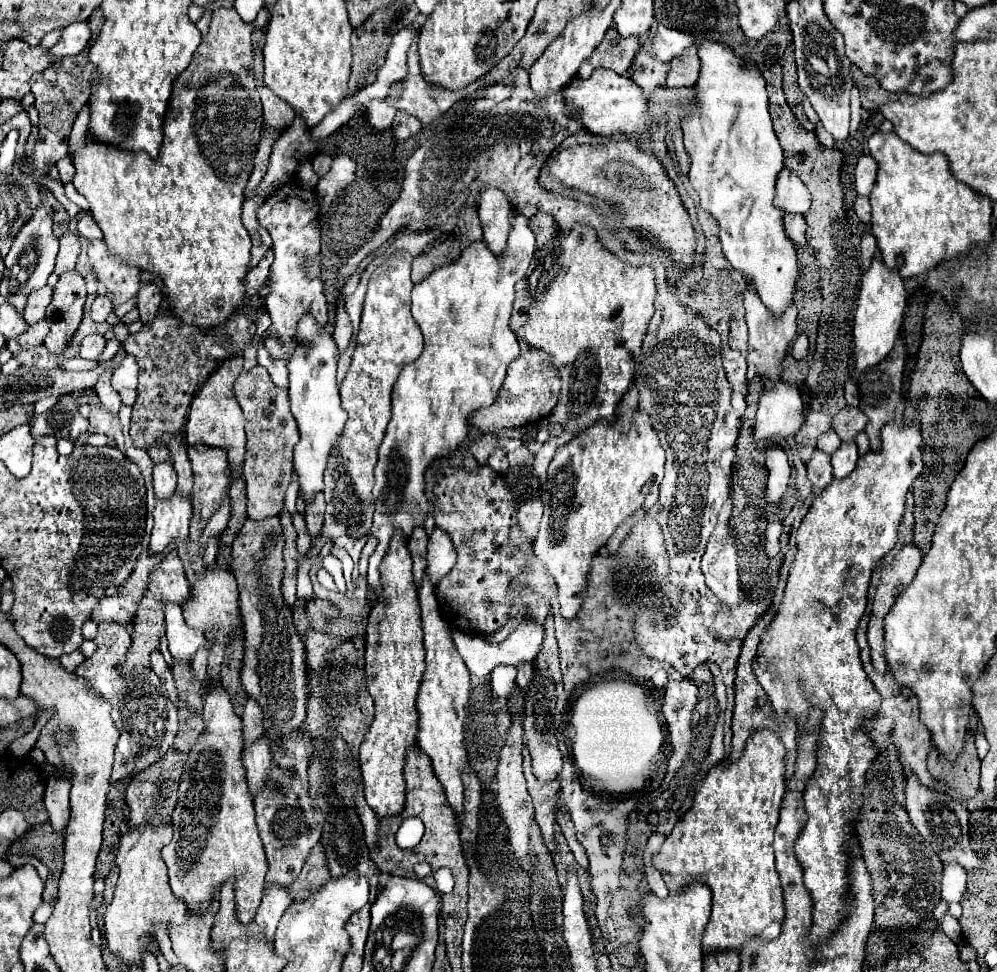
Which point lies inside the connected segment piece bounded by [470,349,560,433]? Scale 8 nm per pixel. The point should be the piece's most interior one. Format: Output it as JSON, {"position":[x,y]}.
{"position":[530,392]}

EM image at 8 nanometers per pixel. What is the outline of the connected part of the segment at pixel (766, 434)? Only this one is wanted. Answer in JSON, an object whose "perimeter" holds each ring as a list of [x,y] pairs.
{"perimeter":[[[778,381],[774,387],[766,387],[760,397],[754,437],[758,441],[782,435],[784,439],[790,439],[800,431],[802,421],[804,403],[800,391],[784,381]]]}

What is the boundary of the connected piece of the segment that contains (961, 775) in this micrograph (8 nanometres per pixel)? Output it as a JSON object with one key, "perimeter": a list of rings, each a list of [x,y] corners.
{"perimeter":[[[966,739],[964,751],[960,759],[948,763],[938,749],[932,749],[928,755],[928,771],[934,779],[944,781],[950,789],[958,791],[962,797],[972,799],[978,793],[978,777],[980,777],[980,759],[976,755],[974,739]]]}

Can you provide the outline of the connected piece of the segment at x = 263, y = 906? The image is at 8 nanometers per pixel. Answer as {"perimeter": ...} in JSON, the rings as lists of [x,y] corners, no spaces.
{"perimeter":[[[270,887],[264,893],[264,899],[256,911],[254,921],[260,925],[260,931],[268,943],[274,943],[274,933],[278,927],[280,917],[284,915],[284,909],[288,909],[292,897],[282,887]]]}

